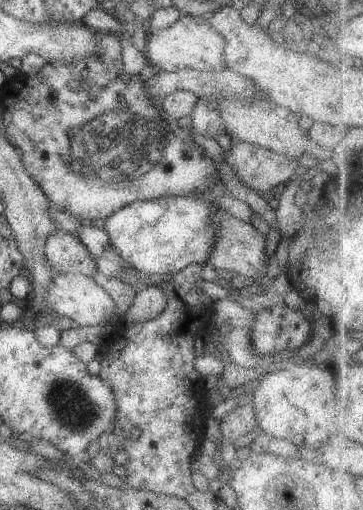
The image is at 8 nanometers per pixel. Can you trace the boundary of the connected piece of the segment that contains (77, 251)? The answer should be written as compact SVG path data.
M52 232L44 242L44 256L54 273L94 276L97 268L92 255L74 234Z

